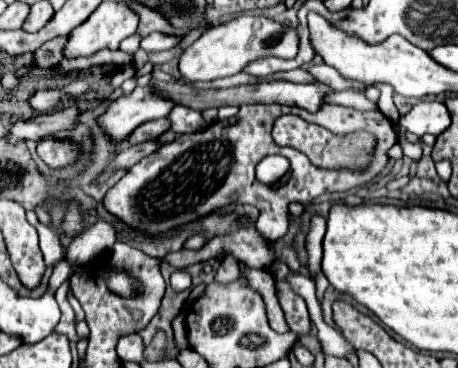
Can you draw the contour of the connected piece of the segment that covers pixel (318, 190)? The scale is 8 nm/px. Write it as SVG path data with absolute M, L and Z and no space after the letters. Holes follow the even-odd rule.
M252 104L242 110L244 112L240 112L236 118L232 118L226 124L216 120L206 130L176 136L174 142L164 144L158 152L142 158L138 164L134 164L128 170L128 174L114 188L108 190L108 194L104 196L106 210L134 228L146 230L150 234L160 234L166 232L168 228L206 216L212 210L220 206L228 206L232 202L252 204L262 212L262 222L260 222L262 238L276 242L288 232L288 204L290 204L290 214L300 216L304 208L298 202L308 204L324 192L348 192L356 186L373 182L374 178L384 172L390 160L388 150L398 142L392 122L384 118L382 112L378 110L360 112L354 108L328 104L316 114L310 114L298 108L298 114L308 116L308 122L330 128L330 132L334 134L368 130L370 134L378 136L378 146L374 152L372 166L369 166L364 174L352 174L350 170L333 171L314 168L304 154L298 154L292 148L276 146L270 136L270 128L276 122L276 118L288 112L296 114L294 106L290 108L280 104ZM268 154L280 154L290 160L290 178L284 184L284 188L276 188L276 190L266 188L266 184L256 180L256 164Z

